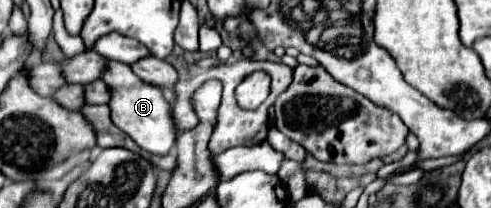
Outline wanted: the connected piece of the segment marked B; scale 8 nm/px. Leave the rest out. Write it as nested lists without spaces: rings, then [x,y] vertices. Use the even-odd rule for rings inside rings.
[[[108,62],[108,70],[102,78],[110,90],[112,90],[112,100],[110,100],[110,110],[112,110],[112,122],[126,132],[140,148],[158,154],[158,156],[166,156],[172,146],[176,144],[176,134],[178,128],[172,120],[172,112],[170,112],[170,104],[164,100],[162,90],[154,84],[144,82],[142,78],[138,78],[132,68],[128,64],[122,62]]]

